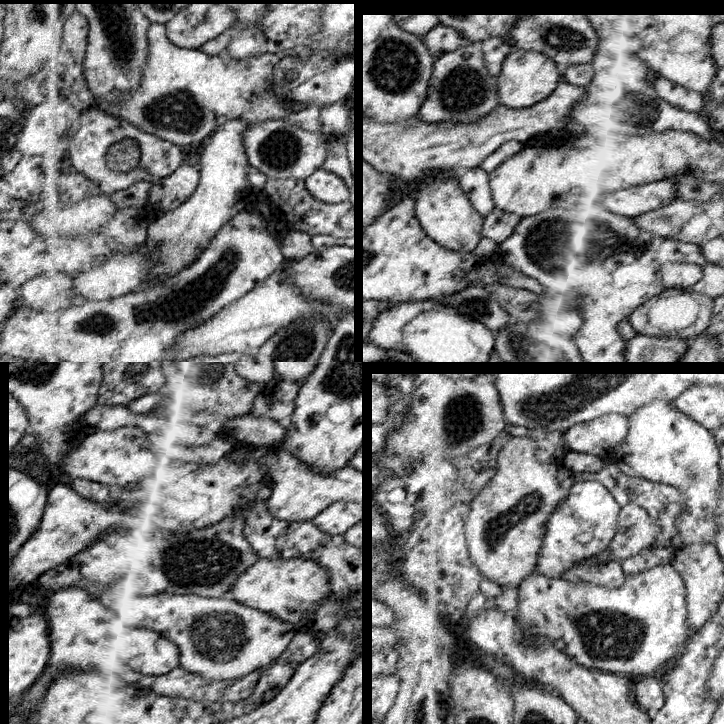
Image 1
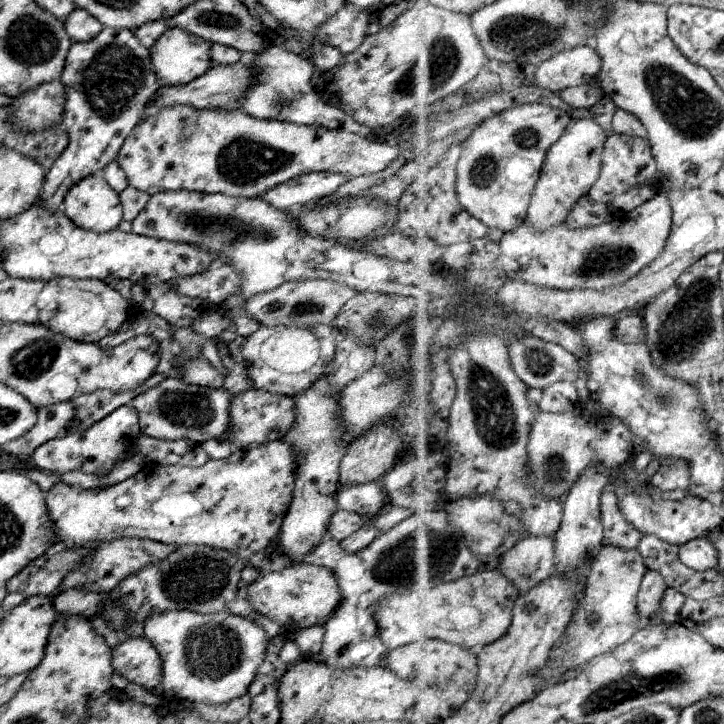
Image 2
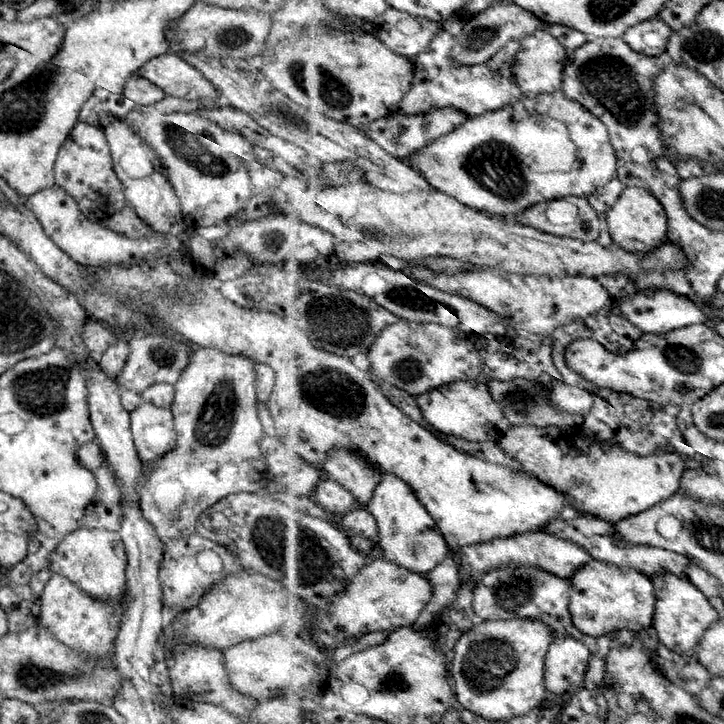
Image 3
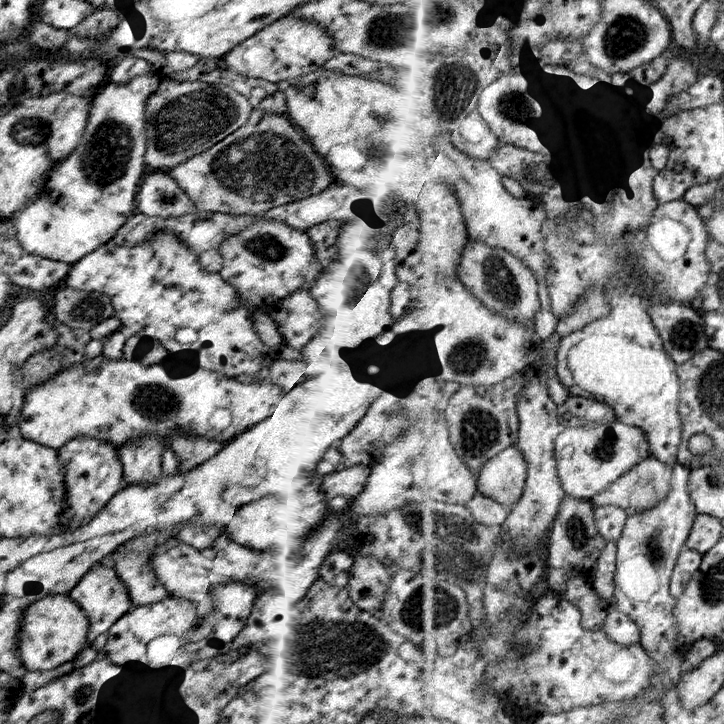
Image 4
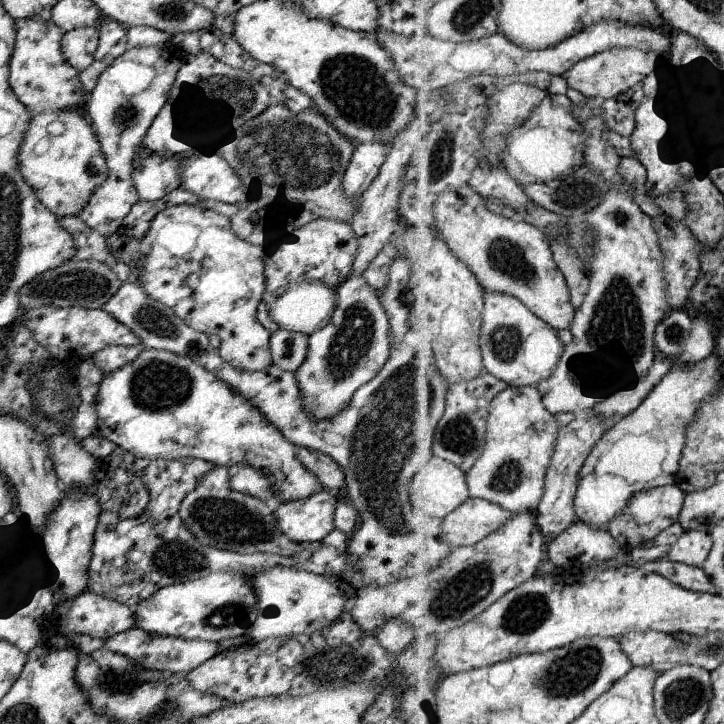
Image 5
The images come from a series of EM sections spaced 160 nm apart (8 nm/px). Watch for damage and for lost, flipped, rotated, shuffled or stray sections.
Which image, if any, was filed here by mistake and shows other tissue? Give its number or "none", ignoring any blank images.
none

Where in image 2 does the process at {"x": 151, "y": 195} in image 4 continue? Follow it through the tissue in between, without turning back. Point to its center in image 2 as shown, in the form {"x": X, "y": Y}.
{"x": 307, "y": 188}

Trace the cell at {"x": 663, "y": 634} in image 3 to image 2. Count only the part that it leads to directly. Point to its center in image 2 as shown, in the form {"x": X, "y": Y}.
{"x": 16, "y": 639}

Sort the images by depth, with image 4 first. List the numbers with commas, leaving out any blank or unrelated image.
4, 5, 1, 2, 3

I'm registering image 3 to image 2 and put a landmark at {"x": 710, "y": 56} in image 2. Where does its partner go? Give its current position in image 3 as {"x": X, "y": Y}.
{"x": 2, "y": 50}

